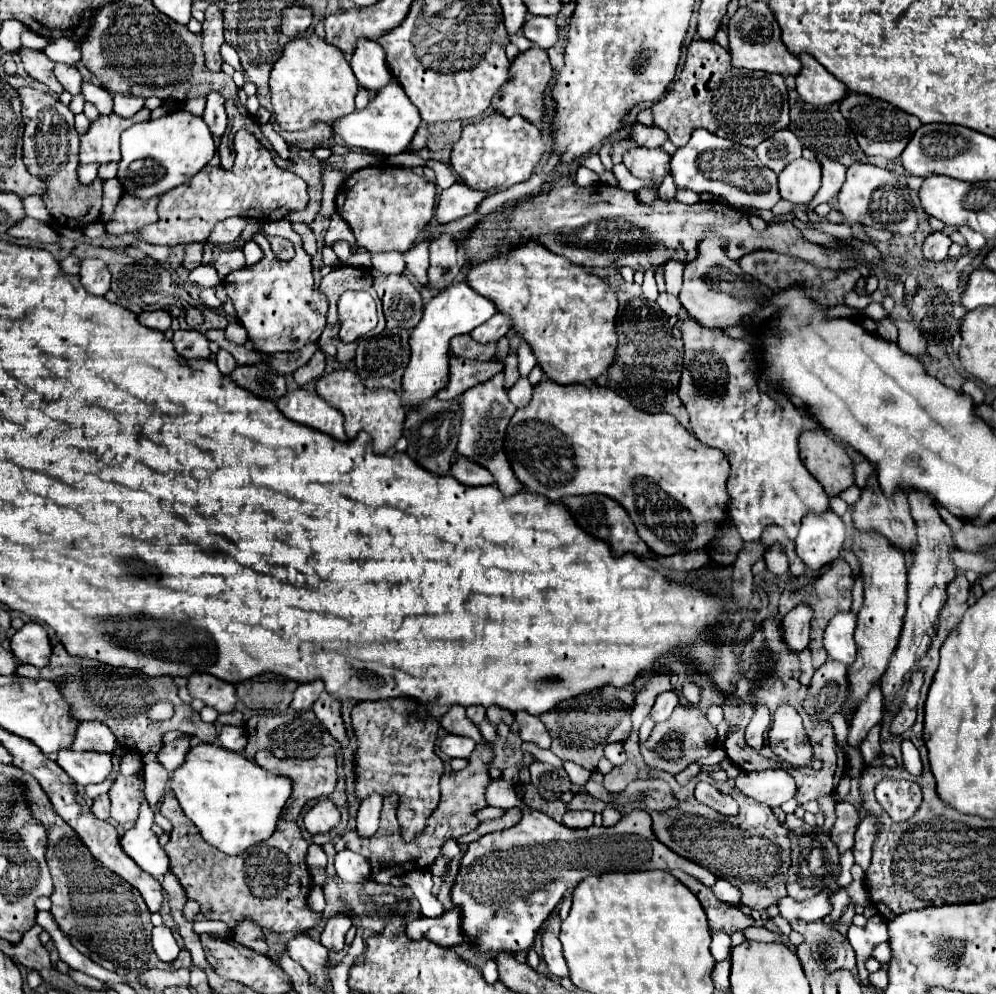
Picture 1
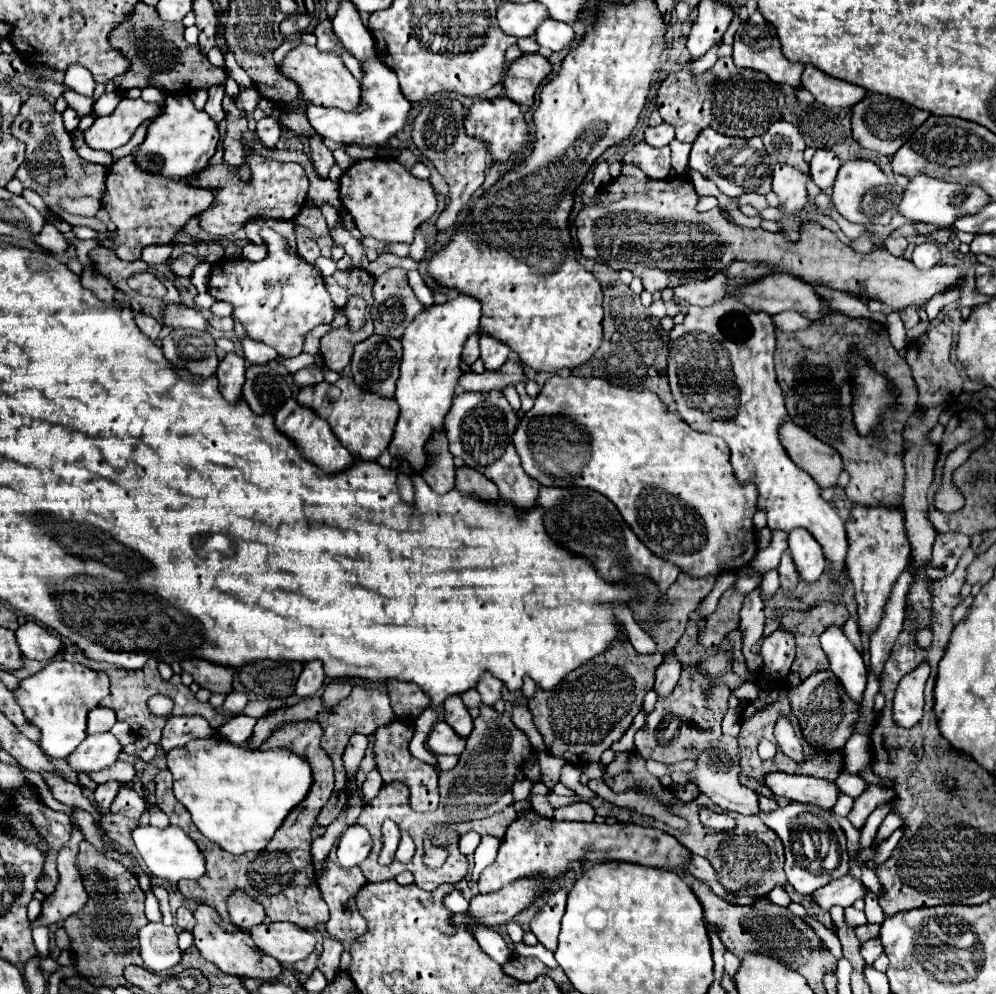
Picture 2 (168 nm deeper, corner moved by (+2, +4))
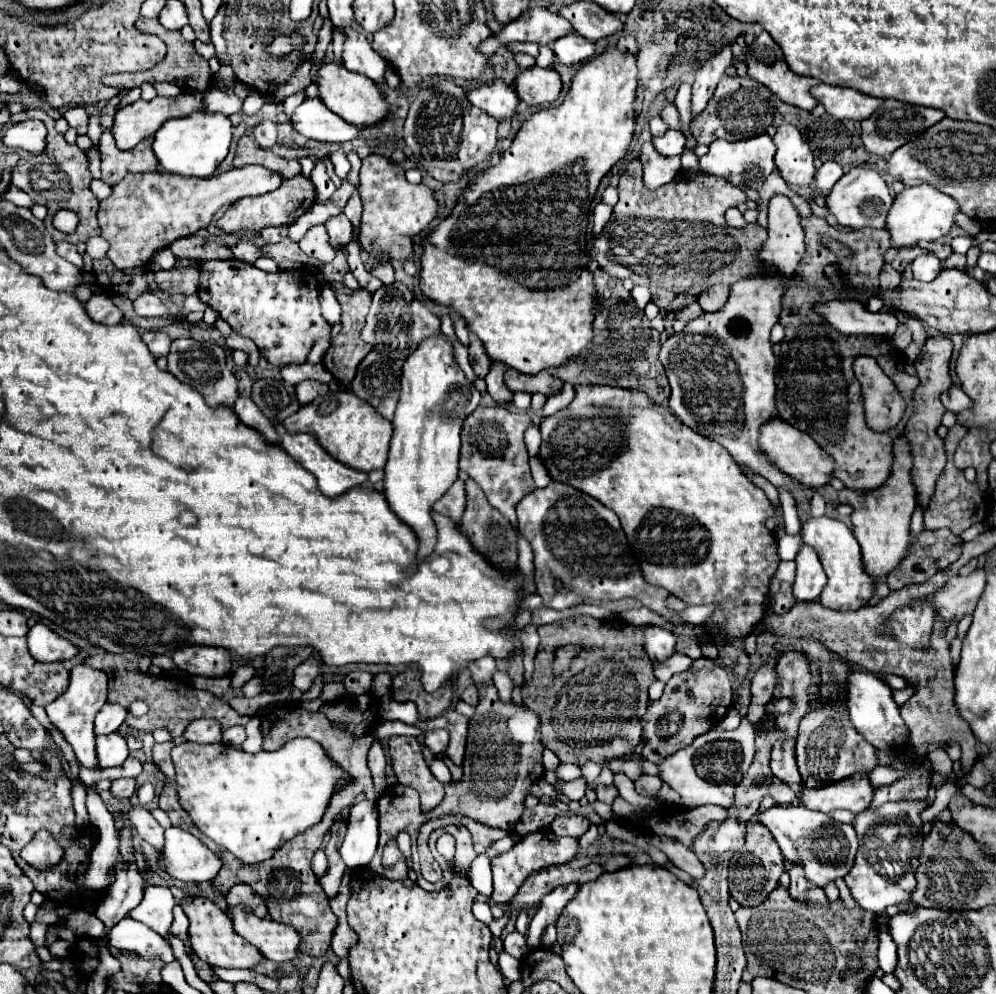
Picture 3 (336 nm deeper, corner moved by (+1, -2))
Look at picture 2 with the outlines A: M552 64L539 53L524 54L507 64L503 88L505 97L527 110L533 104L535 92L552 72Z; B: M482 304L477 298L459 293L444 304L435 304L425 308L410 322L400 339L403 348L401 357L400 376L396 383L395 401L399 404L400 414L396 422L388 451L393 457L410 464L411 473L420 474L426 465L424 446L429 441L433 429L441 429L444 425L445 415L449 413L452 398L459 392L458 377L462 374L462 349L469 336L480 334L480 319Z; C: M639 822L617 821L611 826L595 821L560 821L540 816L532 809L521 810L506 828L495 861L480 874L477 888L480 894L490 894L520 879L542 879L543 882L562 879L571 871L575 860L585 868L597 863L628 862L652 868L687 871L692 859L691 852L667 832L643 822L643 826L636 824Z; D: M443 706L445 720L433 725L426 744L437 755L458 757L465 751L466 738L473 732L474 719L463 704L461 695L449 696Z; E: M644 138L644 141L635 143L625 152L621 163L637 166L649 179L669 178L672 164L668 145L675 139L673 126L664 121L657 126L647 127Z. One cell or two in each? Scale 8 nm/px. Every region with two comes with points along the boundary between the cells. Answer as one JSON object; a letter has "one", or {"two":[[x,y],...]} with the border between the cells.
{"A":"one","B":"one","C":"one","D":{"two":[[443,721],[454,731],[465,739]]},"E":{"two":[[643,141],[655,147],[667,145]]}}

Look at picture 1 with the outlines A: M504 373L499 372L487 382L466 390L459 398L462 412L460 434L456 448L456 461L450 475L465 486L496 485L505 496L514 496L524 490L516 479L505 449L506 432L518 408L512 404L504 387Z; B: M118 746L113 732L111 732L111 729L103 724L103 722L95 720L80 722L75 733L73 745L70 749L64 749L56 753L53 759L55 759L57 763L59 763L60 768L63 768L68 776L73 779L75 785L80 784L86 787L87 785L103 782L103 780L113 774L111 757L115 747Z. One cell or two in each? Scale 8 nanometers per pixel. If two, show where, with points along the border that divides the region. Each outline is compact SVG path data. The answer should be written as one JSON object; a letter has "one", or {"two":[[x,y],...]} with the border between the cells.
{"A":{"two":[[456,455],[464,455],[484,467],[492,476],[494,484]]},"B":{"two":[[69,749],[106,751],[112,754]]}}

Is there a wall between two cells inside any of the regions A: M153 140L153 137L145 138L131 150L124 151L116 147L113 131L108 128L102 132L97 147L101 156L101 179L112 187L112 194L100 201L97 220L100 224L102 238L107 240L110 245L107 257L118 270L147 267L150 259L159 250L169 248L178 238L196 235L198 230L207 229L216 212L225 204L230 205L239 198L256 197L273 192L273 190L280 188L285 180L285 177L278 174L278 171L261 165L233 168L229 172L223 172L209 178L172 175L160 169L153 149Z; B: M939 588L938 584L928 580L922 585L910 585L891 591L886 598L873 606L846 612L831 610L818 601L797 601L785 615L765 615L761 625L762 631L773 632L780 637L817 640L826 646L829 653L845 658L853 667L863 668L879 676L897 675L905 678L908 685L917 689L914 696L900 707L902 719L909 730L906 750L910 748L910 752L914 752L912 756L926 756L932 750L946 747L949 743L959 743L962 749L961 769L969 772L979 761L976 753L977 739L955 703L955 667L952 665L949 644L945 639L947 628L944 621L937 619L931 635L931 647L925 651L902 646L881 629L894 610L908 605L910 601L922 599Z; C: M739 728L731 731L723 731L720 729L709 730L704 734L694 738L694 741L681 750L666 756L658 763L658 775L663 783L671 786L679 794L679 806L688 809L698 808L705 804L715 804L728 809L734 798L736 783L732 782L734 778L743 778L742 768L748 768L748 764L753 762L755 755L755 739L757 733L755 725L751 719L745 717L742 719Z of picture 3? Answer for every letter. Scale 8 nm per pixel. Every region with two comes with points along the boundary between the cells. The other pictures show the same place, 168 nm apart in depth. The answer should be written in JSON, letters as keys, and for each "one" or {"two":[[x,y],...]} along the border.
{"A":{"two":[[159,170],[129,172],[112,187]]},"B":"one","C":"one"}

